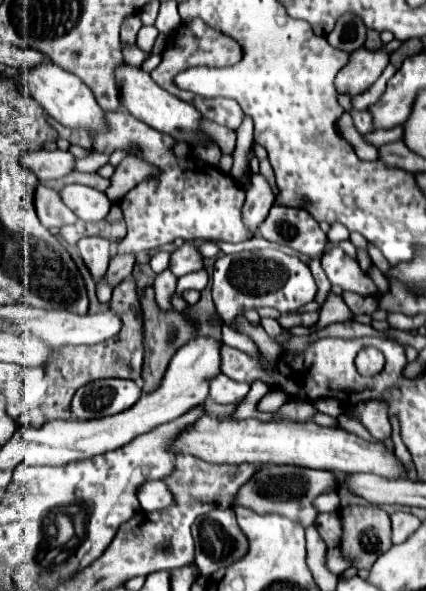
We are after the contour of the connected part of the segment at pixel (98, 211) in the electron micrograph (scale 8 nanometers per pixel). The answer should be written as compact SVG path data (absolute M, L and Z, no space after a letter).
M78 183L66 185L60 191L60 197L82 221L102 221L108 215L112 205L106 193L86 185L78 185Z

